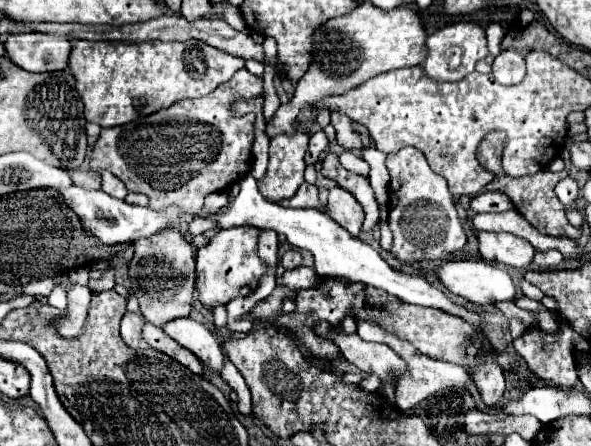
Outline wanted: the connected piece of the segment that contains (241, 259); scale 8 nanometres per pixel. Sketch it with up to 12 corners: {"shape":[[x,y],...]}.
{"shape":[[258,228],[218,230],[198,248],[208,308],[252,294],[268,264]]}

